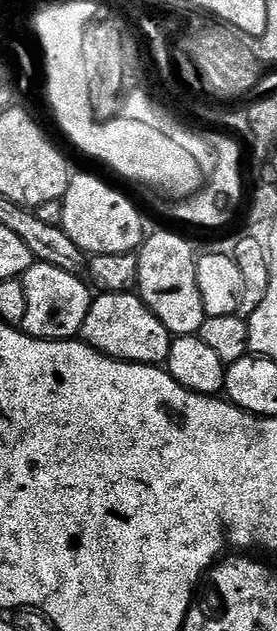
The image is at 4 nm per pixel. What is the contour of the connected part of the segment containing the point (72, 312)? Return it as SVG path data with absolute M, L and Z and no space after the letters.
M35 262L21 275L21 281L25 288L25 320L22 329L32 338L61 342L74 339L82 331L85 316L89 316L93 290L80 275L53 268L44 262Z

